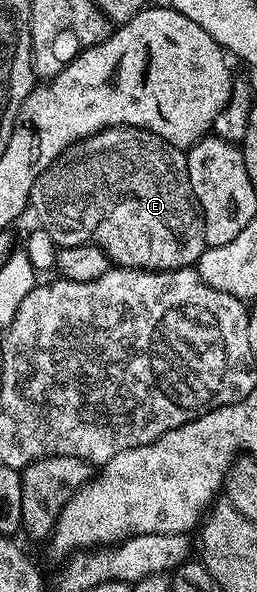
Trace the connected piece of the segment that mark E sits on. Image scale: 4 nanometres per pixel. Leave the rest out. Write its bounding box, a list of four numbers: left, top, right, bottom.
[31,127,206,271]

